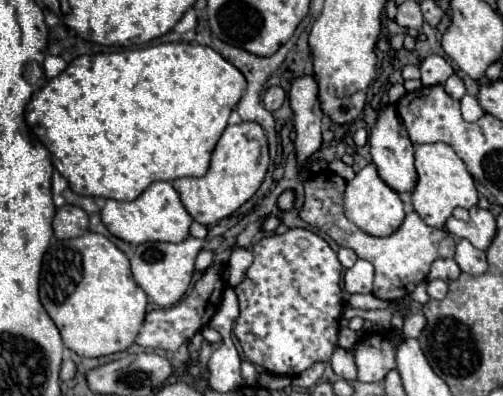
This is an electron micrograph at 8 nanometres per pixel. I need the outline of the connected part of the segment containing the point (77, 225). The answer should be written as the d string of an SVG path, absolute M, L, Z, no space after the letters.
M64 204L62 208L56 210L52 228L54 228L54 236L58 240L68 240L72 236L80 236L88 230L88 214L78 206Z

